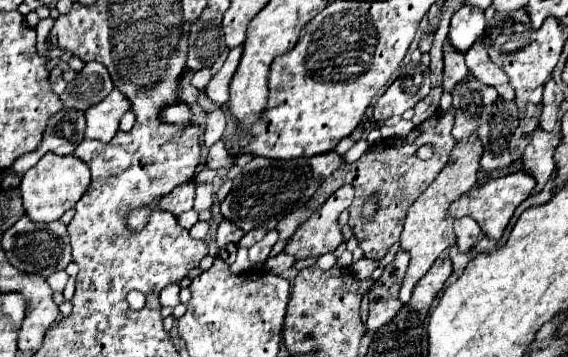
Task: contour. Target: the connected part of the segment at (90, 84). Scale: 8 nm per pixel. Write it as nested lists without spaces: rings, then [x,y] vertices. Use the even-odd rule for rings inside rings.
[[[88,62],[82,72],[78,72],[76,80],[68,84],[66,92],[60,96],[66,110],[88,110],[92,104],[102,102],[114,84],[110,80],[108,70],[100,62]]]

